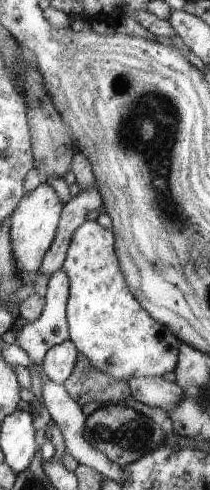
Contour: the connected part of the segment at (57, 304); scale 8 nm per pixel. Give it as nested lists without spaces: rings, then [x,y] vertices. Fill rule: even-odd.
[[[59,269],[57,273],[53,273],[47,284],[47,293],[45,293],[45,306],[41,316],[33,322],[27,323],[18,332],[16,344],[18,344],[23,351],[25,351],[31,359],[31,388],[28,389],[36,398],[41,398],[43,372],[42,365],[45,355],[49,352],[51,347],[59,345],[69,340],[68,324],[66,321],[68,297],[71,294],[71,281],[68,279],[68,273]]]

